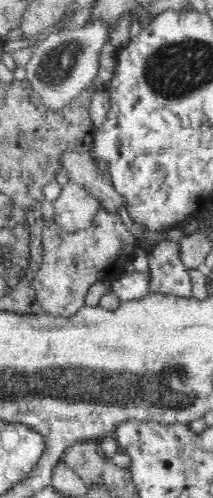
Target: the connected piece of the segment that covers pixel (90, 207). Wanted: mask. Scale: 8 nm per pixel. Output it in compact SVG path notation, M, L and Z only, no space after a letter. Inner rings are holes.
M71 180L61 185L54 208L55 223L69 233L89 228L93 217L103 209L101 200L93 192L89 192L81 182Z

